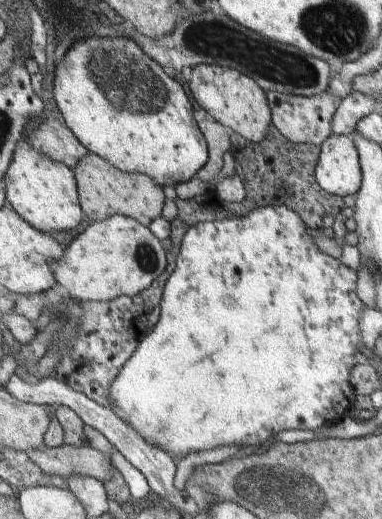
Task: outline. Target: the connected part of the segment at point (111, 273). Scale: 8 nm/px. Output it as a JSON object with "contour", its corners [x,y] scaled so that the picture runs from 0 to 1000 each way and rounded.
{"contour":[[[304,412],[275,424],[243,424],[243,430],[236,430],[173,476],[170,493],[152,503],[136,503],[134,516],[144,526],[149,545],[199,578],[288,580],[314,570],[356,572],[387,557],[437,516],[442,503],[435,474],[435,466],[419,461],[390,435],[380,435],[348,418]]]}

